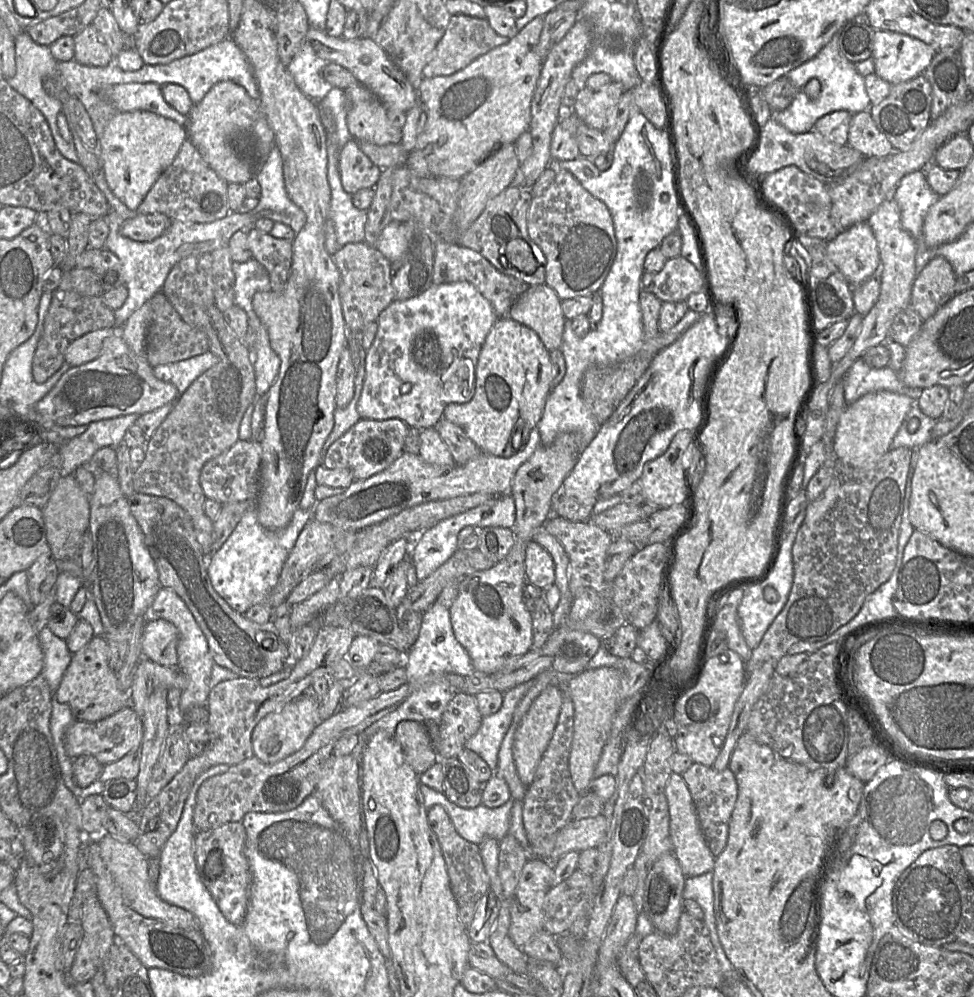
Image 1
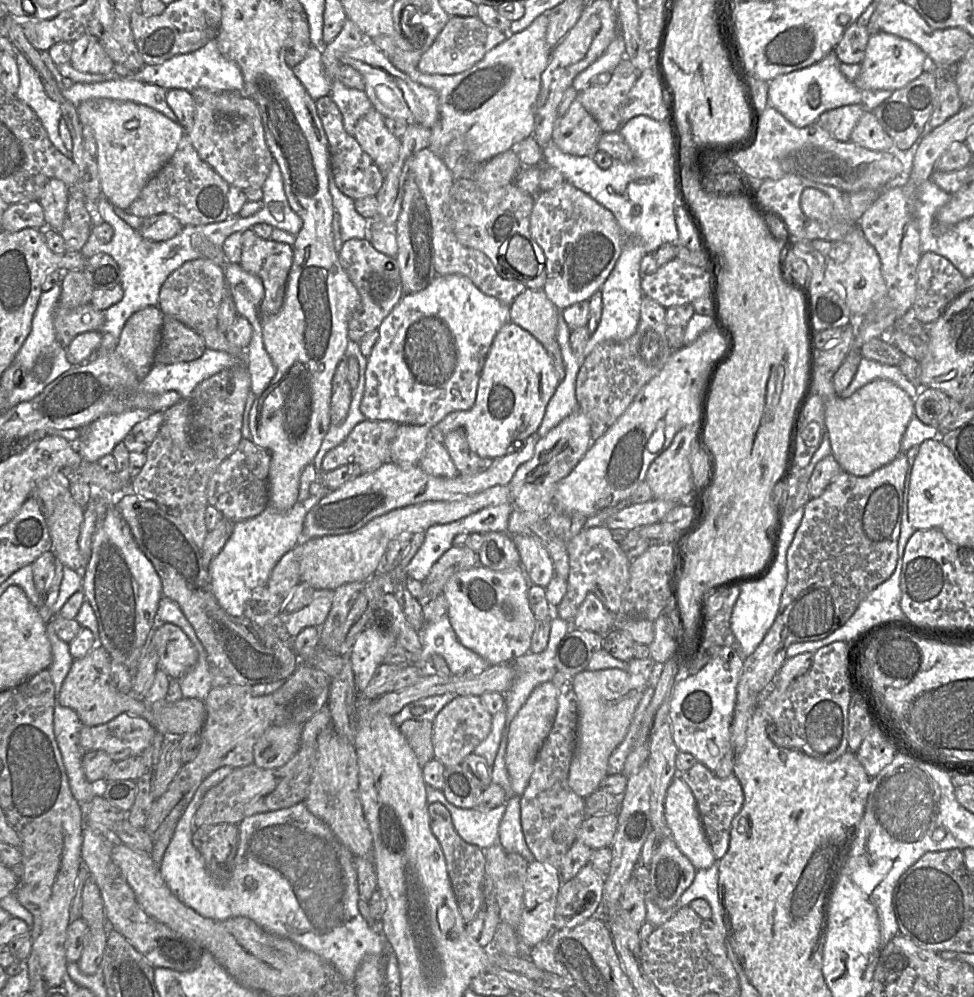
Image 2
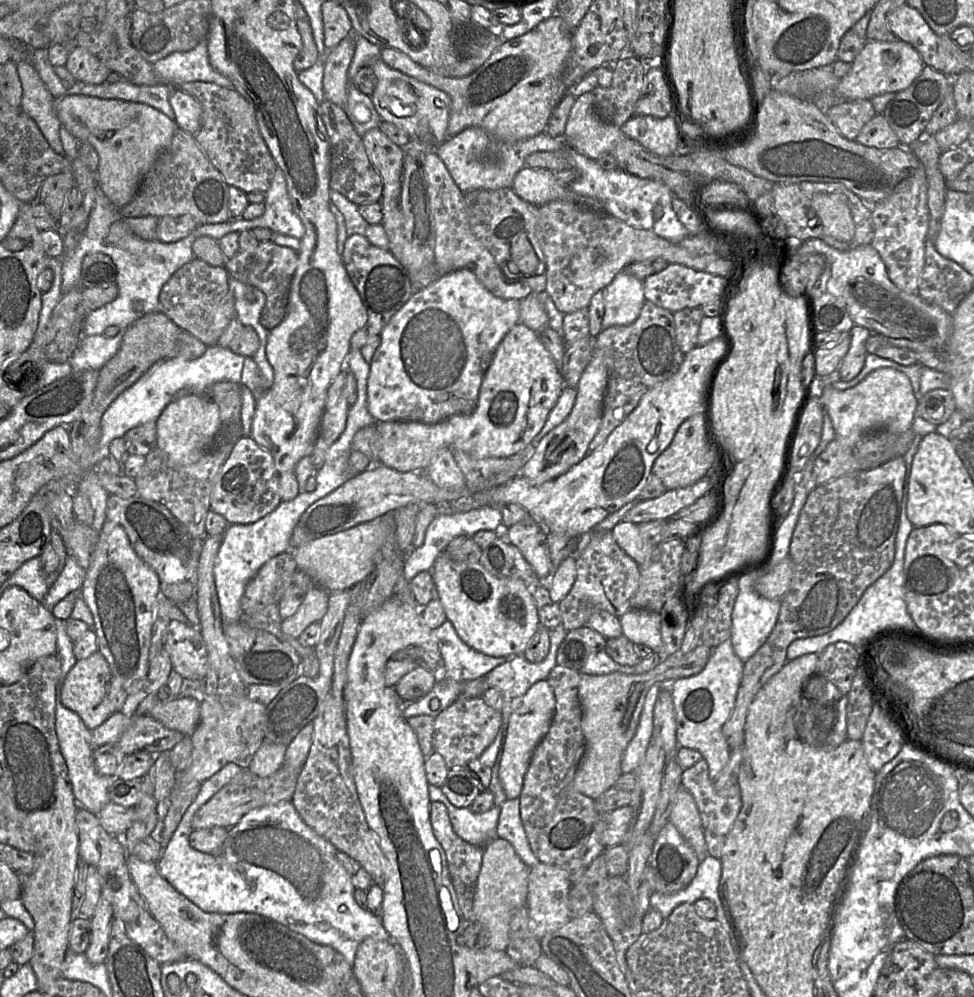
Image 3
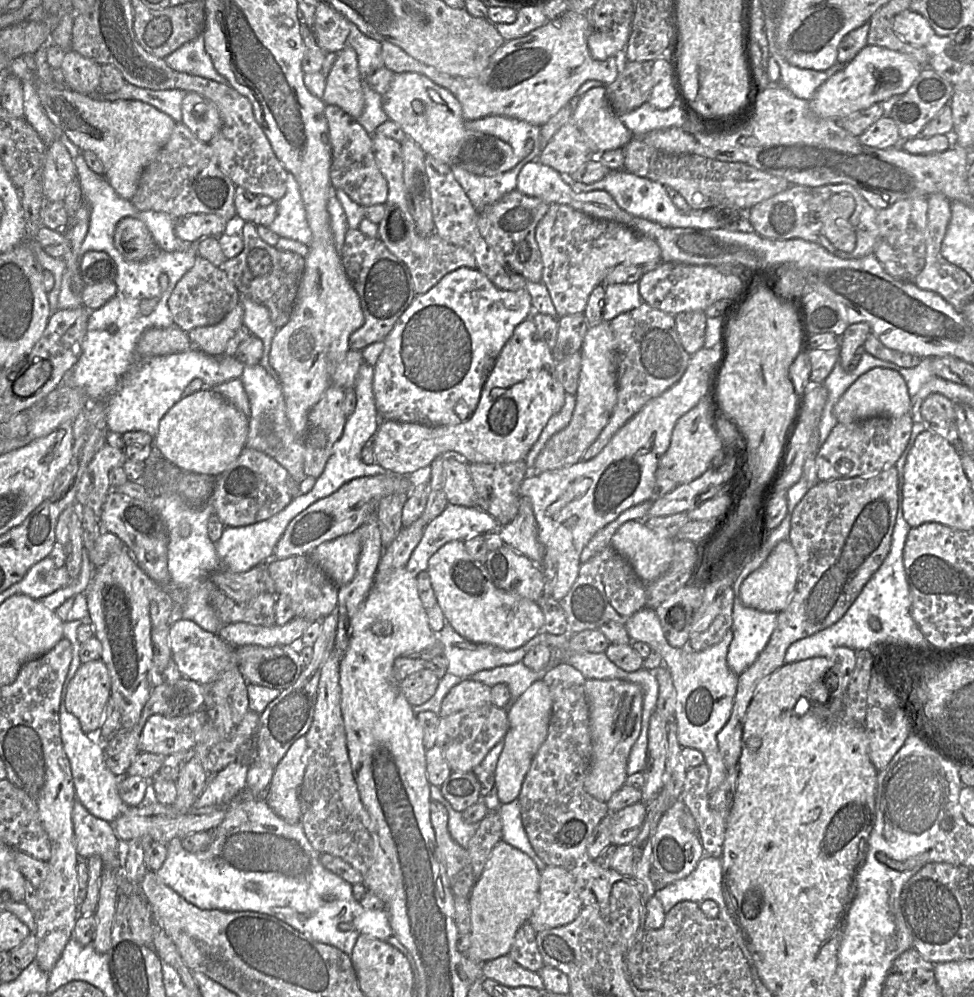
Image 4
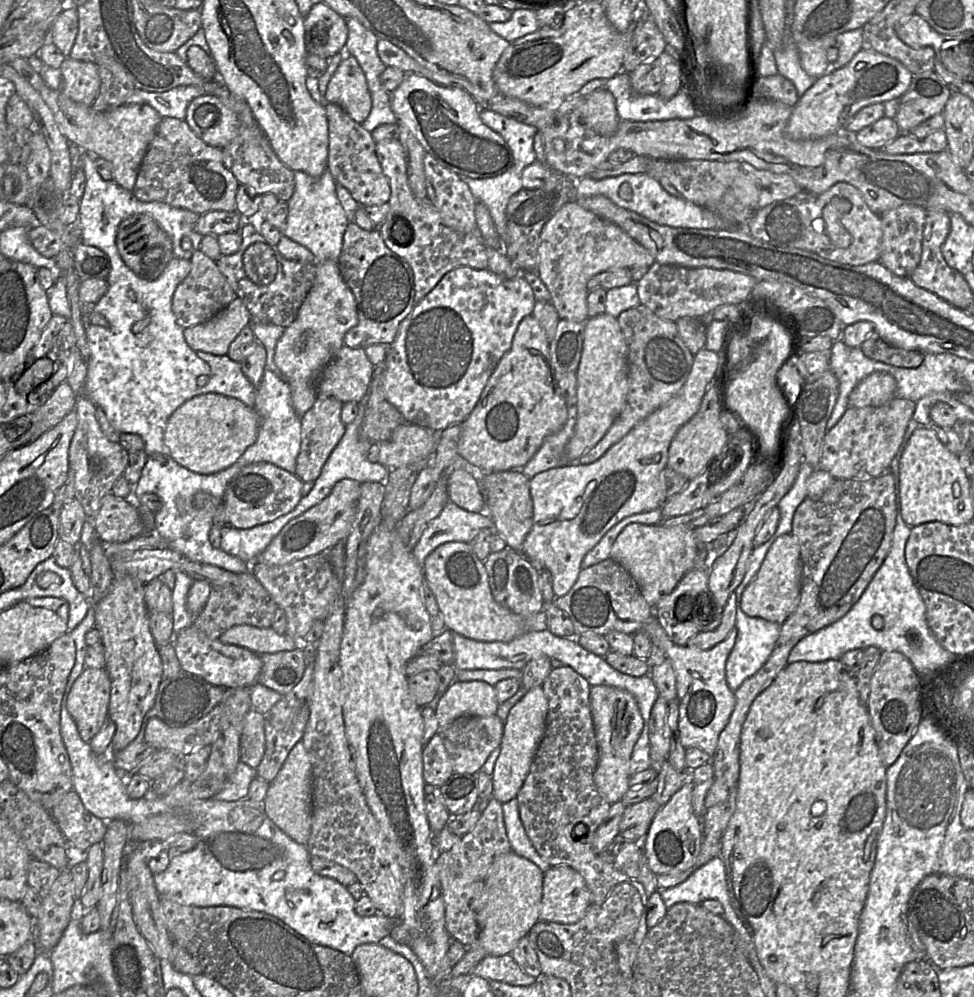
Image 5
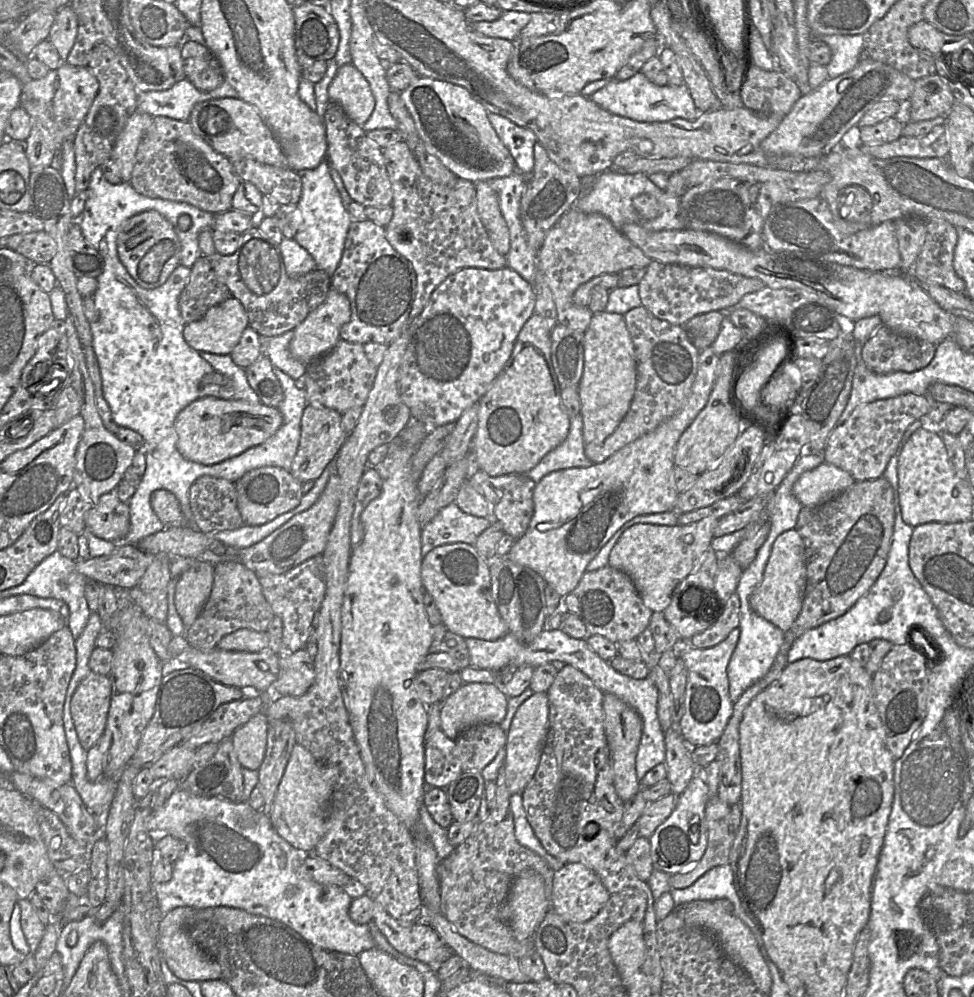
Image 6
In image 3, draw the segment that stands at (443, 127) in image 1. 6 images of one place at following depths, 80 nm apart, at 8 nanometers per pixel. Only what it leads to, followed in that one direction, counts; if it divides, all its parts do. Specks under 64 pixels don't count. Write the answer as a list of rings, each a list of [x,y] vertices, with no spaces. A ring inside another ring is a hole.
[[[554,14],[526,34],[505,41],[482,66],[464,77],[435,74],[391,47],[382,47],[380,58],[389,67],[450,97],[448,138],[468,127],[479,127],[498,140],[520,142],[545,131],[553,110],[567,93],[563,74],[572,51],[572,31]]]

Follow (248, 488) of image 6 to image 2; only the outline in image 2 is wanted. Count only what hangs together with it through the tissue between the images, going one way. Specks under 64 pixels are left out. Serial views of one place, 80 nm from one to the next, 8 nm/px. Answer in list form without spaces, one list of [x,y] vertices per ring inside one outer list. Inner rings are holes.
[[[242,438],[236,449],[222,461],[207,485],[207,502],[234,523],[253,518],[270,505],[268,474],[270,454],[250,439]]]

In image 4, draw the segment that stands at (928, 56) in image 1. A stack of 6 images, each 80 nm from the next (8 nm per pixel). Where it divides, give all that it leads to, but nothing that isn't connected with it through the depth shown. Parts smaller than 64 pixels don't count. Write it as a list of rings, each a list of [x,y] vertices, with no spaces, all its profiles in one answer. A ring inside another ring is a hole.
[[[867,44],[817,89],[809,101],[809,106],[812,112],[821,118],[840,120],[875,103],[881,103],[893,95],[904,94],[921,70],[920,65],[904,53]]]

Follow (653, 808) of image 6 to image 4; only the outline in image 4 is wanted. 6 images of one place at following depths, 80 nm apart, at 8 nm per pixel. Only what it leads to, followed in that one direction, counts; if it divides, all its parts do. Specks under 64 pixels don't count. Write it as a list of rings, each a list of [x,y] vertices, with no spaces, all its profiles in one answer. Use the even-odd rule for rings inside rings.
[[[637,802],[617,812],[612,812],[610,843],[630,844],[641,831],[646,817],[646,804]]]

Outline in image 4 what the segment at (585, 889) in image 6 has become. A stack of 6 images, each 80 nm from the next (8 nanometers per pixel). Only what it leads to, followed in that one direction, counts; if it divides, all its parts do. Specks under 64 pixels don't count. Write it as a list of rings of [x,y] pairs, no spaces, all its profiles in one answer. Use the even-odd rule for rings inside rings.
[[[547,865],[540,873],[539,905],[529,920],[535,933],[573,922],[582,908],[573,876],[562,867]]]

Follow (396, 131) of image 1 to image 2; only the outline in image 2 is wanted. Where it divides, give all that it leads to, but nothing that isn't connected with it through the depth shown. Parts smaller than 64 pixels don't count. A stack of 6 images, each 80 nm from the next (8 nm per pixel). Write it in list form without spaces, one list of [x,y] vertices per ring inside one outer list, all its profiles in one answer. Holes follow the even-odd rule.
[[[372,107],[356,123],[354,137],[385,175],[397,161],[401,140],[385,125],[385,117]]]

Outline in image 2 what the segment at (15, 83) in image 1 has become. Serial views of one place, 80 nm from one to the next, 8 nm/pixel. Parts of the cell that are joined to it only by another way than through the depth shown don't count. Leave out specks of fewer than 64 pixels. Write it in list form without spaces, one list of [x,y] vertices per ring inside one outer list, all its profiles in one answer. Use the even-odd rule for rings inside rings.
[[[17,53],[15,60],[20,78],[15,96],[37,114],[50,141],[59,152],[72,158],[72,153],[66,149],[59,135],[59,121],[62,118],[60,105],[46,94],[38,73],[26,57]]]

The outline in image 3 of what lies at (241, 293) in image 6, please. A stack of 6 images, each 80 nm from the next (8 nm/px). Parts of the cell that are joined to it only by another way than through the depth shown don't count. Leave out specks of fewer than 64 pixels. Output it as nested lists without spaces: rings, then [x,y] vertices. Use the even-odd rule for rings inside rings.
[[[252,230],[240,233],[237,254],[226,261],[225,269],[230,277],[260,289],[265,295],[265,305],[260,322],[268,329],[274,329],[284,319],[293,276],[298,265],[298,252],[292,248],[279,246],[273,242],[258,240]]]

